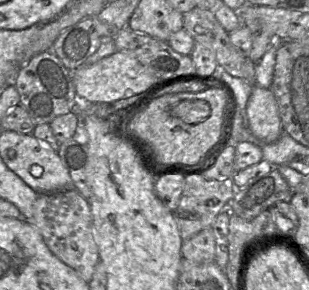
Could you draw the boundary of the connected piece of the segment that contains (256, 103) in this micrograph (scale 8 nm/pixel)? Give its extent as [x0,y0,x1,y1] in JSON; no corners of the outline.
[246,85,283,143]

